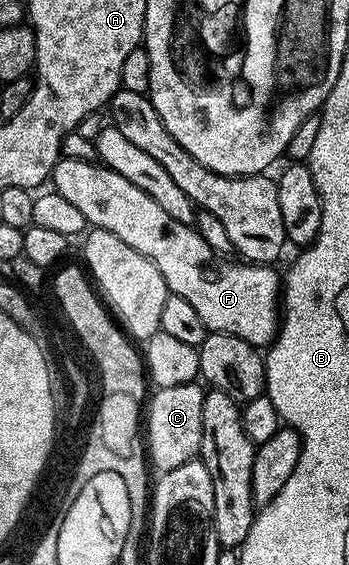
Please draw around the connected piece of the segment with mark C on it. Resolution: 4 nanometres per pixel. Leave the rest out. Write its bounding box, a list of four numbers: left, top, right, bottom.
[145,382,205,473]

